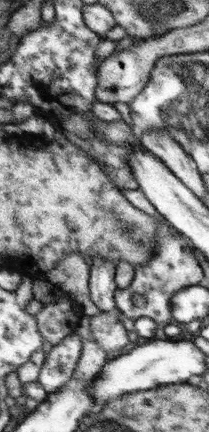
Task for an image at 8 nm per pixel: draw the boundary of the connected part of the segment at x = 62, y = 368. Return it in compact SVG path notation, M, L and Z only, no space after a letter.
M71 333L60 344L53 346L46 357L39 383L42 383L50 394L59 393L74 378L84 349L83 340L80 335Z

